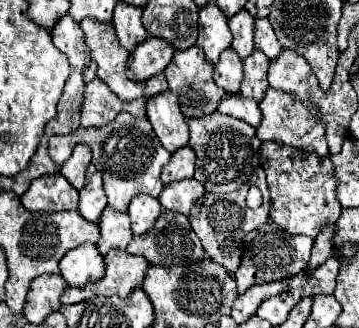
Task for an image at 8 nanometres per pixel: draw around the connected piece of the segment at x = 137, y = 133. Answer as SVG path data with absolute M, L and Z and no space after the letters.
M121 112L107 126L101 126L101 128L83 128L83 126L79 126L71 134L51 136L49 138L49 156L51 156L51 160L55 164L63 164L69 158L75 144L79 144L79 142L89 144L89 148L93 150L93 164L103 176L105 192L107 192L107 200L109 200L111 208L115 208L119 212L127 212L127 206L129 206L133 196L151 194L151 196L157 198L161 194L161 190L163 190L161 168L169 162L171 152L167 152L161 146L159 138L155 136L155 132L153 132L147 118L135 118L127 112Z

